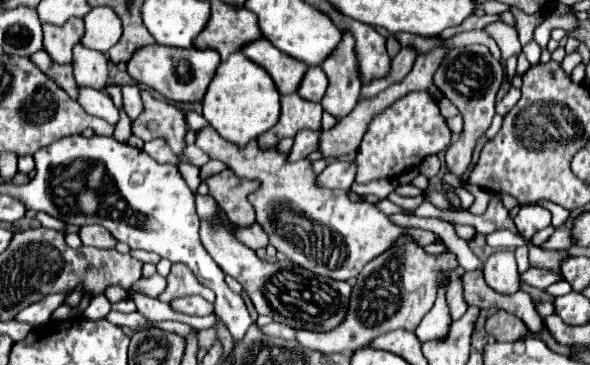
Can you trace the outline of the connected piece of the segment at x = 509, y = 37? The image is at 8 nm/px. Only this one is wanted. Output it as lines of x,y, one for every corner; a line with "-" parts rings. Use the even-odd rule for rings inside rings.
498,21
498,23
488,25
484,31
486,31
488,35
492,35
494,41
498,43
498,47
500,47
502,57
501,65
503,69
506,68
508,58
512,57
512,55
518,57
518,55
522,53
522,45
520,45
520,41
518,41
518,33
516,33
514,27
508,27
506,23

